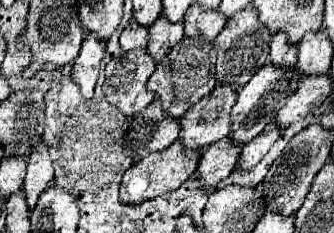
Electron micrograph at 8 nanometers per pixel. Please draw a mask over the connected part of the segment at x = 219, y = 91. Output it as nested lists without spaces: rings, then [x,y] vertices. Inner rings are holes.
[[[217,86],[207,98],[191,106],[179,120],[179,142],[185,152],[203,150],[223,138],[231,130],[231,106],[237,94],[227,86]]]

